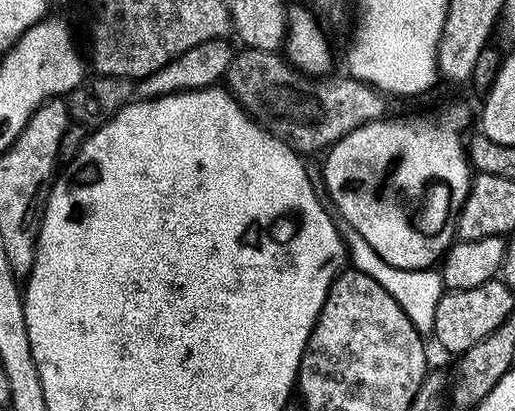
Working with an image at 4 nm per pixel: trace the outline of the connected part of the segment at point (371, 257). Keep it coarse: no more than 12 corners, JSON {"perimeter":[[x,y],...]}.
{"perimeter":[[337,221],[354,269],[378,280],[417,332],[431,335],[446,292],[439,269],[386,264],[362,232]]}

